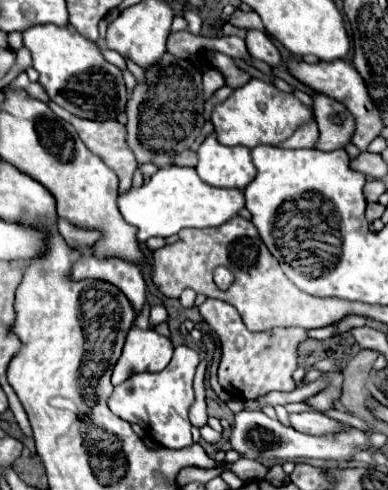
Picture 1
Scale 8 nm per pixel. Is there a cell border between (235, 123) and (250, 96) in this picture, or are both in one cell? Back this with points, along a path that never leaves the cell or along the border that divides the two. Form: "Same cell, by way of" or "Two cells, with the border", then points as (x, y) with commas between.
Same cell, by way of (245, 110)

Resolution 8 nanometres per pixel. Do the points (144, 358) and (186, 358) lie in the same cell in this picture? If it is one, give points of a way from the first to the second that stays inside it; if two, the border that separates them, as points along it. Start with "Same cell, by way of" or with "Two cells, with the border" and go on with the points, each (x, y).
Two cells, with the border (114, 386), (122, 384), (125, 380), (128, 380), (128, 377), (135, 374), (161, 372), (161, 370), (164, 370), (169, 365), (174, 354), (174, 348)

